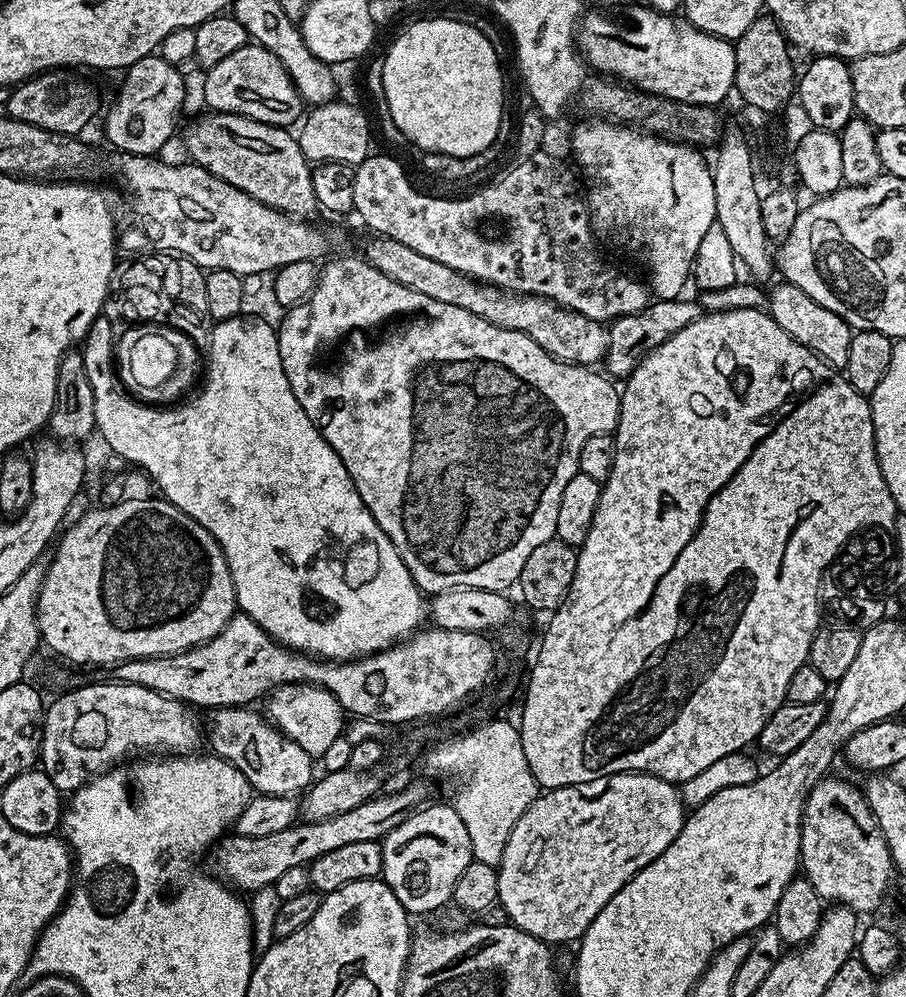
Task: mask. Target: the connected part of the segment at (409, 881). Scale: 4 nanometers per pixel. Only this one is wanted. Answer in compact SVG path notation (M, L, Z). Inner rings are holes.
M429 803L416 809L382 841L382 879L409 914L436 912L451 901L455 884L472 863L470 834L451 803Z

